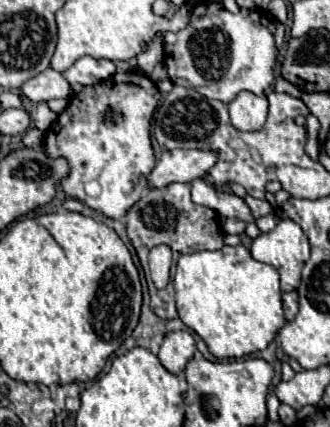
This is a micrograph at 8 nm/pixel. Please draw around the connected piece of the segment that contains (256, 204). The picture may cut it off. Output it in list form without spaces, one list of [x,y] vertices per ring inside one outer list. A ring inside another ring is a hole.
[[[247,195],[245,197],[245,201],[247,201],[247,205],[251,207],[251,213],[253,213],[253,217],[255,219],[259,219],[259,217],[263,217],[263,215],[269,215],[273,209],[271,209],[271,205],[267,203],[267,201],[259,201],[259,199],[253,199],[251,195]]]

